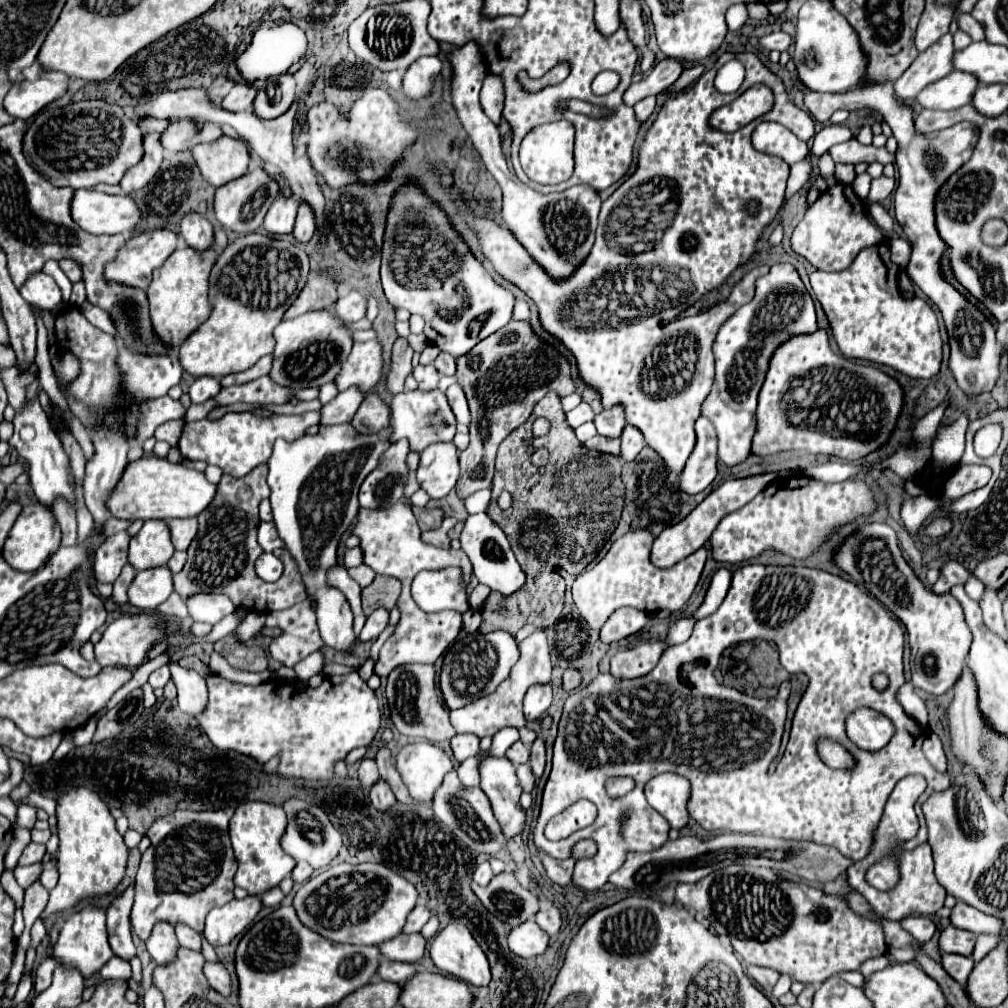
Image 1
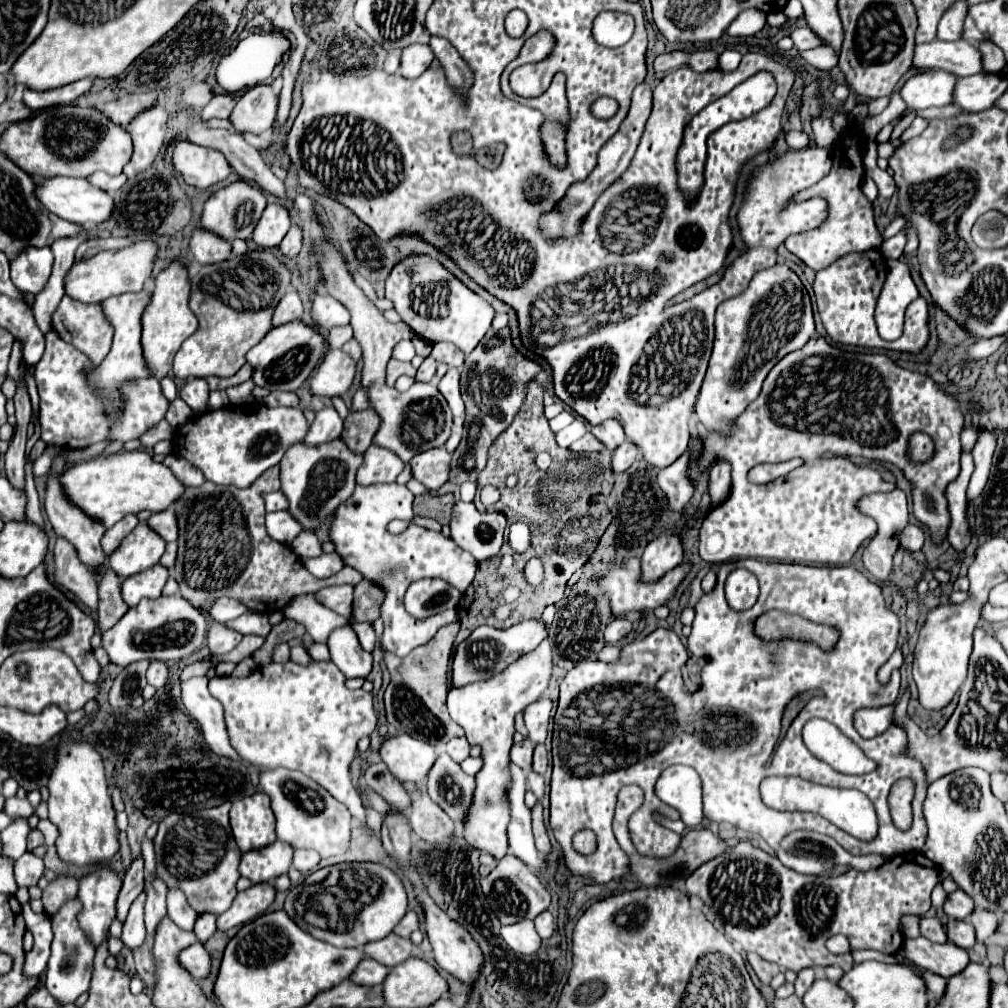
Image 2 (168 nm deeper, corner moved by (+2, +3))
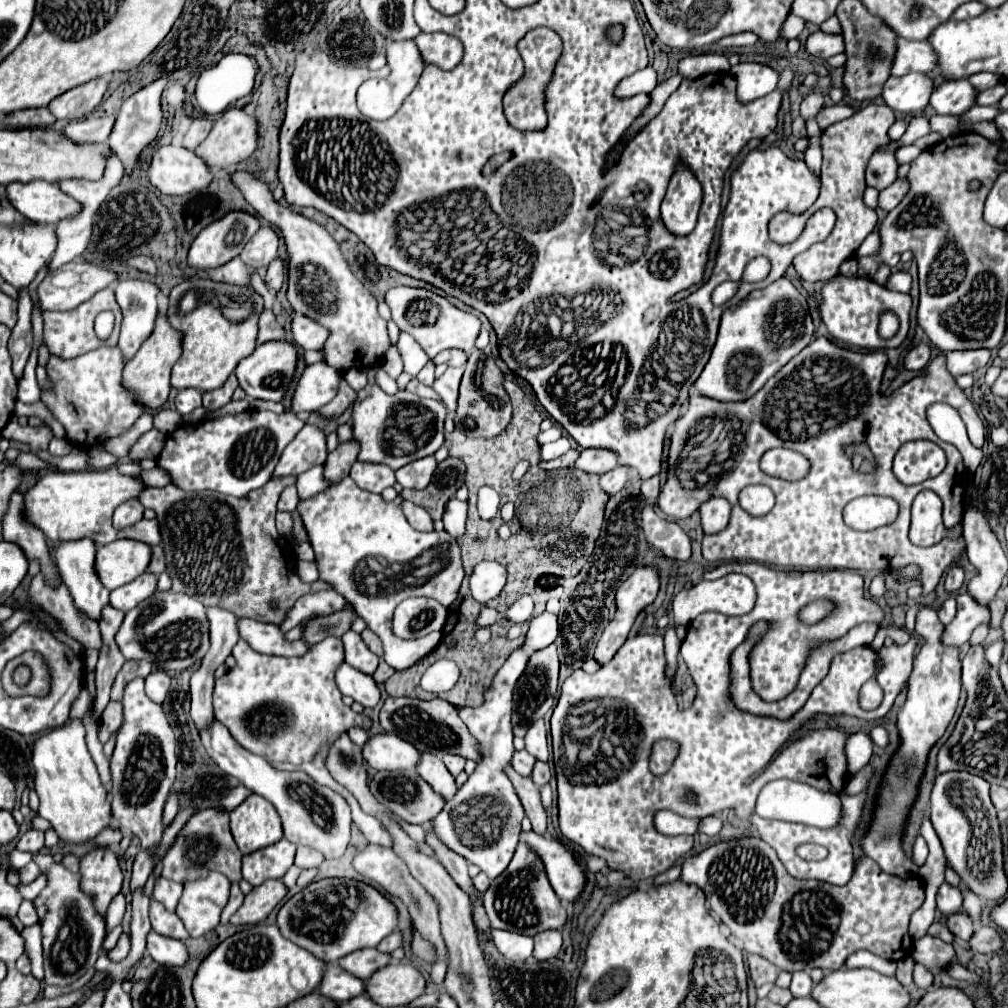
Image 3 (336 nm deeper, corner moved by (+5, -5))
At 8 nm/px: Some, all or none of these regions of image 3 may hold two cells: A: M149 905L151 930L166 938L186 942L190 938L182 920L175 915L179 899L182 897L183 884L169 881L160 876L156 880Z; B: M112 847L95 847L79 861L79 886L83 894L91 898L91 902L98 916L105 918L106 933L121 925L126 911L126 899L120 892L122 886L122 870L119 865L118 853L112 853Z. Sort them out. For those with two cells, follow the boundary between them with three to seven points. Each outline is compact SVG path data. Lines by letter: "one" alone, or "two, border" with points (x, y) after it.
A: two, border (151, 897), (163, 906), (174, 914)
B: two, border (120, 893), (107, 906), (105, 917)

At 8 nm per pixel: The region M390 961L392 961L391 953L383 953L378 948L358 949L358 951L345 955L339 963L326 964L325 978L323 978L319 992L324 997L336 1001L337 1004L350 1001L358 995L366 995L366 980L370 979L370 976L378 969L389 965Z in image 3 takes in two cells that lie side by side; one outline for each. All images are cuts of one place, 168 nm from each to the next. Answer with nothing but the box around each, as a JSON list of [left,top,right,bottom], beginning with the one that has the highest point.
[[339,948,392,980],[319,963,366,1003]]

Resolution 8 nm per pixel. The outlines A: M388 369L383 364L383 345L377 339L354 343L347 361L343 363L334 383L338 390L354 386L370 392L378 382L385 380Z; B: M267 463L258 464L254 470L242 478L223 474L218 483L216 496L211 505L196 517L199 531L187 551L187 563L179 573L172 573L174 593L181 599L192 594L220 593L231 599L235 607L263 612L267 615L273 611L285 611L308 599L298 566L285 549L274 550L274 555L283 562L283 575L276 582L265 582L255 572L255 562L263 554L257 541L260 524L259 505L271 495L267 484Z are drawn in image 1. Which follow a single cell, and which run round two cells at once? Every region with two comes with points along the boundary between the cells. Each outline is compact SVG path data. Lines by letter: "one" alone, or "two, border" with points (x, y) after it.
A: one
B: one

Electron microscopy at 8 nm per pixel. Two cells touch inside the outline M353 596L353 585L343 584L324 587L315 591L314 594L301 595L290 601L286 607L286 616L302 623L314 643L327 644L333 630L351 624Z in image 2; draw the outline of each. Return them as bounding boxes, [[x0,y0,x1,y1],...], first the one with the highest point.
[[314,584,354,622],[286,594,351,644]]

